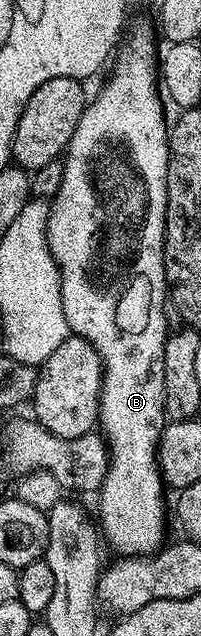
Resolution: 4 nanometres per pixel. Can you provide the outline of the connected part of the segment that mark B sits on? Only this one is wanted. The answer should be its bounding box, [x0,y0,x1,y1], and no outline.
[48,30,170,556]

